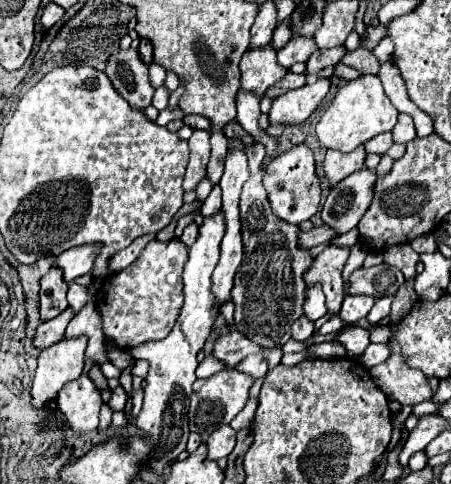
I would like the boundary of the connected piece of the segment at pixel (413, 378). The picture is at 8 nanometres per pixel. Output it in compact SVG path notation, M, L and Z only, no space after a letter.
M393 336L389 340L389 346L393 350L393 356L385 364L379 364L369 370L369 374L373 376L373 382L389 396L389 400L395 400L403 406L405 404L413 406L423 400L431 400L433 392L429 388L425 374L421 374L421 370L409 368L403 362L399 344L395 342Z

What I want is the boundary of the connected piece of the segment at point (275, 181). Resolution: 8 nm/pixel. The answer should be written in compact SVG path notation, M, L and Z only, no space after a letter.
M299 144L273 158L269 164L265 164L265 188L275 216L291 224L301 224L309 220L317 212L321 198L321 180L315 172L313 152L305 144Z

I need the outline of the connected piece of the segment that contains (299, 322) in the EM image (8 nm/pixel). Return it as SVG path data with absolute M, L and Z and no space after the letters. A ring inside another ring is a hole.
M305 316L297 318L297 320L293 322L293 326L291 326L291 338L301 340L301 342L305 342L307 338L311 338L311 336L313 336L313 332L315 332L313 322L309 322Z

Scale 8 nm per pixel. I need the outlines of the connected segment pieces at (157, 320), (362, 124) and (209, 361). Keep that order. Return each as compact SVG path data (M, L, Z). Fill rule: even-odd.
M179 238L169 242L151 240L131 266L117 274L109 274L103 280L95 304L99 306L103 318L105 336L119 348L129 350L149 340L163 340L171 332L183 304L181 272L185 256L185 244Z
M367 74L367 76L359 76L357 80L351 80L339 88L337 96L333 98L329 108L317 122L315 130L317 130L319 142L325 148L349 152L349 150L355 150L357 146L361 146L363 142L371 140L373 136L381 134L381 132L389 132L395 126L397 116L399 116L399 110L387 98L387 94L381 86L381 80L377 76Z
M207 356L207 358L199 364L199 368L197 368L197 376L199 376L199 378L209 378L211 374L215 374L215 372L219 372L219 370L223 370L223 368L227 368L225 362L217 360L215 356Z

